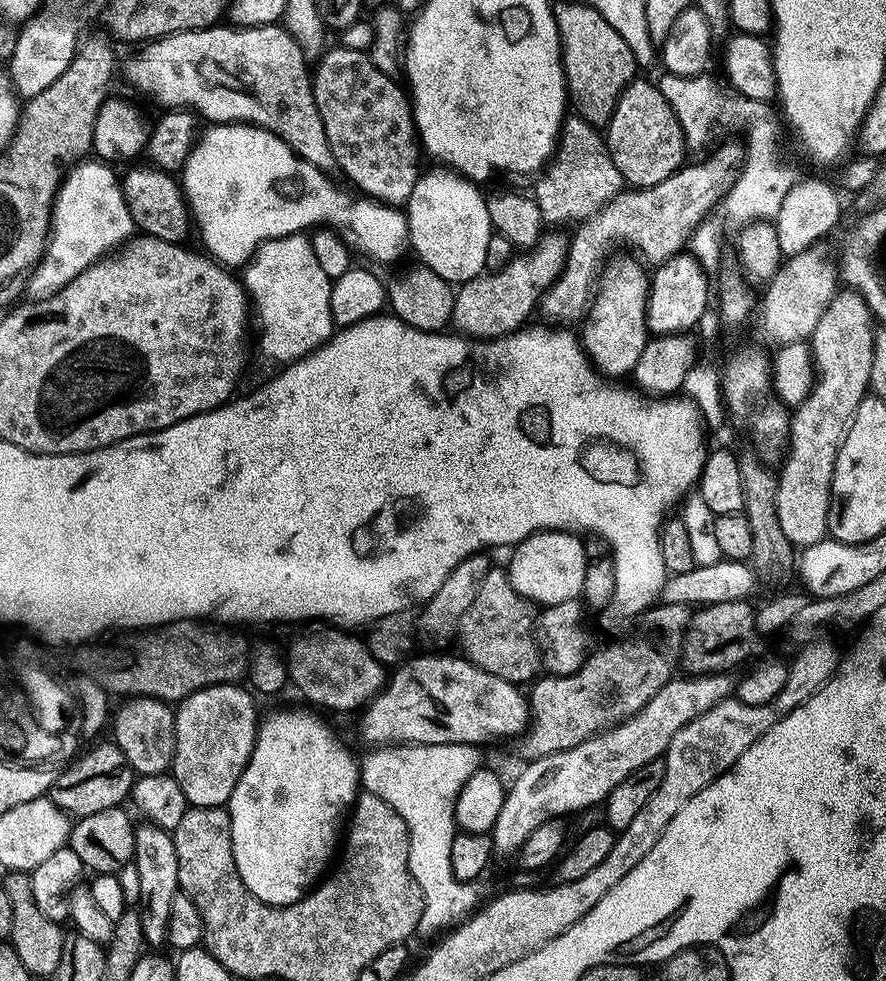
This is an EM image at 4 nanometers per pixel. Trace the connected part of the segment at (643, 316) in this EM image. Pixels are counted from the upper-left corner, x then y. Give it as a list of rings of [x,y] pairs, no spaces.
[[[613,255],[605,263],[586,312],[587,319],[582,324],[584,351],[593,368],[608,378],[624,378],[620,376],[635,373],[638,358],[642,358],[642,350],[650,339],[647,326],[650,272],[635,255],[627,255]]]

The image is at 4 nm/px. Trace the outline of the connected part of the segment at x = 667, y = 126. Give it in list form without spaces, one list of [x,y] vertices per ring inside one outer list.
[[[637,78],[620,94],[620,101],[606,125],[606,139],[614,164],[632,188],[658,186],[685,163],[686,134],[659,87]]]

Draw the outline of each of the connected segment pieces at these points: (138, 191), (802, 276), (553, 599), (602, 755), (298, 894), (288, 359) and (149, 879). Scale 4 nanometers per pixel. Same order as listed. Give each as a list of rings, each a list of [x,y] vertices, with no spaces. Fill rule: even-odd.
[[[143,163],[130,169],[120,180],[120,188],[124,191],[124,201],[132,215],[133,225],[143,235],[162,238],[162,242],[179,244],[187,241],[190,210],[177,177],[151,163]]]
[[[815,243],[801,253],[787,257],[779,270],[767,281],[764,297],[759,297],[758,311],[755,313],[756,328],[765,340],[765,345],[779,346],[795,340],[807,341],[812,335],[814,326],[818,326],[818,318],[822,310],[831,302],[838,291],[838,264],[823,248],[823,243]]]
[[[536,532],[527,536],[521,544],[511,549],[512,557],[506,563],[506,571],[510,578],[510,586],[522,598],[531,600],[537,606],[545,604],[548,608],[556,608],[559,604],[568,604],[571,600],[580,600],[584,595],[586,582],[586,566],[590,555],[584,549],[579,535],[574,532]]]
[[[727,672],[688,674],[685,680],[674,678],[666,682],[666,686],[662,686],[662,690],[658,690],[658,694],[654,694],[638,714],[629,716],[621,724],[599,732],[570,750],[527,761],[516,781],[507,789],[502,810],[492,827],[493,849],[497,853],[515,853],[528,835],[542,826],[542,822],[567,817],[567,812],[580,812],[584,807],[603,805],[610,790],[614,790],[626,774],[634,774],[638,766],[661,759],[682,726],[706,714],[706,710],[718,702],[729,699],[733,692],[734,680]]]
[[[280,708],[259,721],[253,753],[226,805],[232,819],[236,869],[242,882],[263,904],[283,906],[302,900],[325,875],[324,867],[336,848],[336,835],[342,832],[340,819],[355,801],[361,783],[357,757],[348,753],[347,746],[322,717],[315,716],[320,714],[304,708]]]
[[[295,232],[277,240],[269,240],[267,245],[258,249],[251,260],[243,265],[242,283],[248,294],[251,307],[254,309],[254,324],[260,327],[260,352],[276,366],[290,364],[301,360],[315,348],[320,348],[334,335],[334,325],[330,314],[330,290],[333,277],[322,270],[318,263],[318,254],[314,254],[314,246],[307,235]]]
[[[147,822],[141,825],[136,828],[134,834],[134,866],[138,870],[138,890],[140,891],[138,911],[145,945],[149,949],[160,950],[168,944],[170,905],[174,903],[174,898],[180,891],[178,850],[172,841],[172,833]]]

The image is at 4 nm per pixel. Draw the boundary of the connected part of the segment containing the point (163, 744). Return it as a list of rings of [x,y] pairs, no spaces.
[[[134,696],[123,701],[120,709],[115,709],[111,719],[111,739],[120,747],[122,754],[126,754],[126,762],[136,776],[153,776],[168,772],[175,758],[175,718],[176,714],[171,703],[155,700],[153,696]]]

